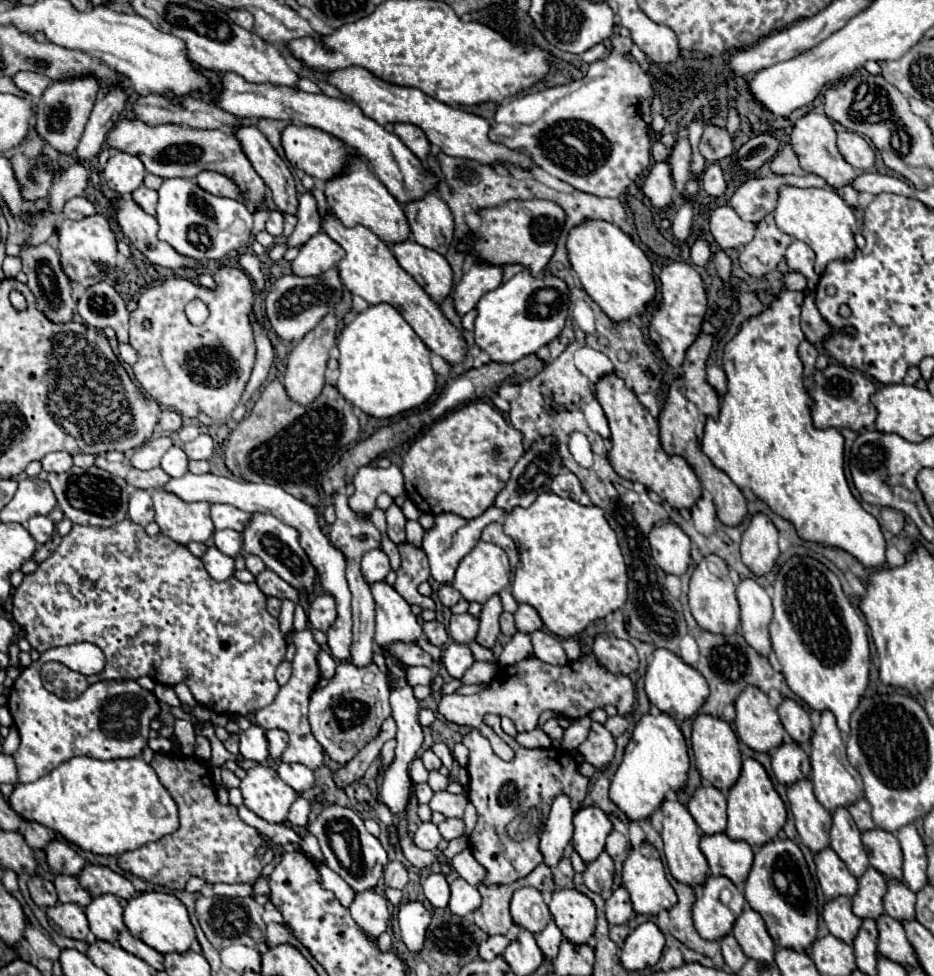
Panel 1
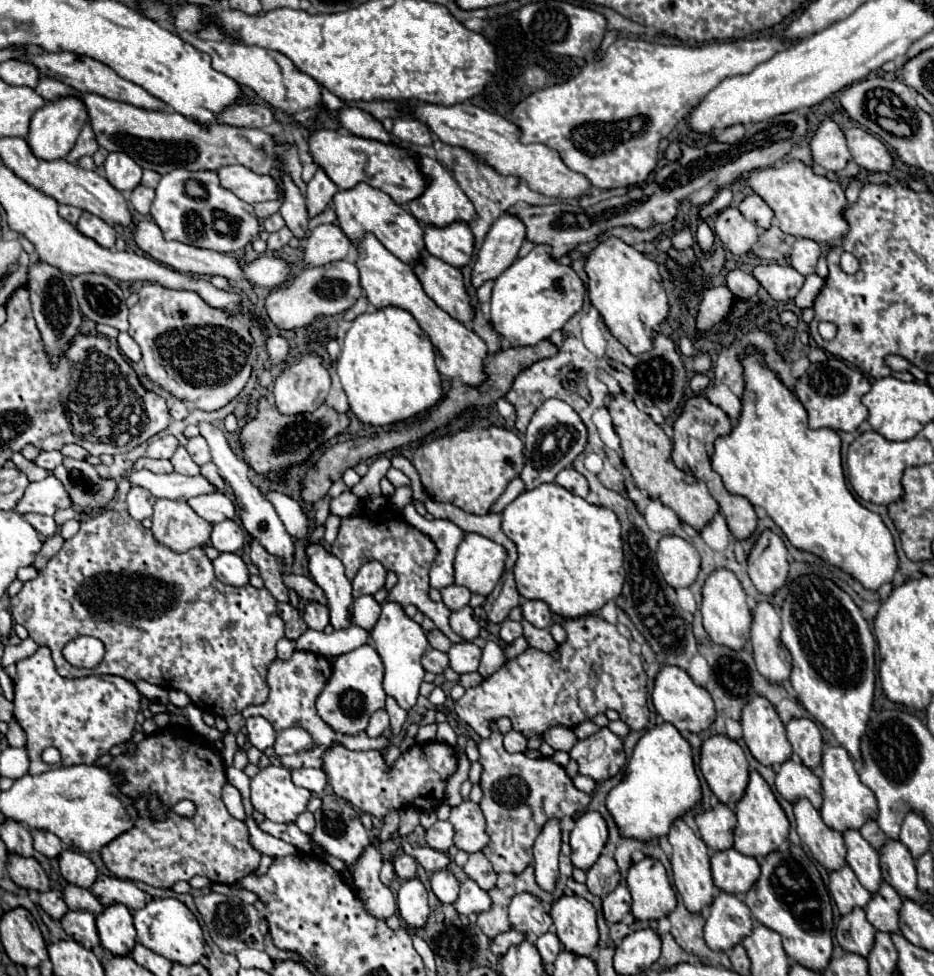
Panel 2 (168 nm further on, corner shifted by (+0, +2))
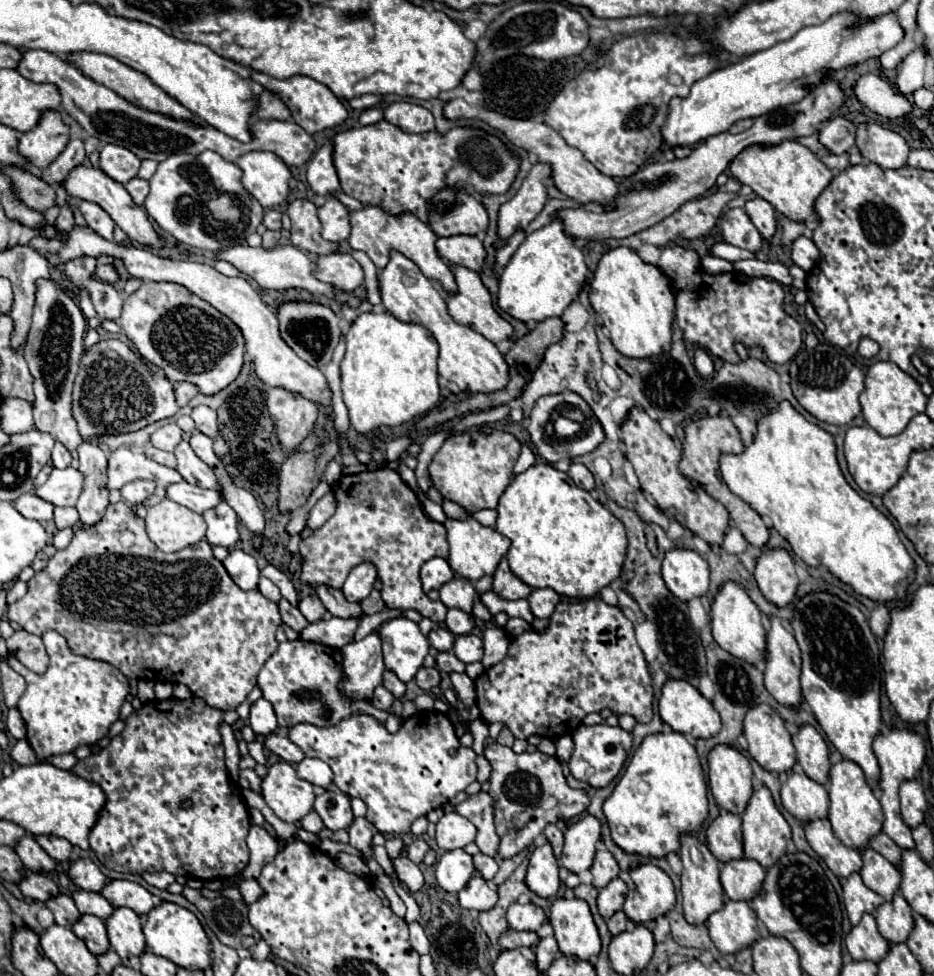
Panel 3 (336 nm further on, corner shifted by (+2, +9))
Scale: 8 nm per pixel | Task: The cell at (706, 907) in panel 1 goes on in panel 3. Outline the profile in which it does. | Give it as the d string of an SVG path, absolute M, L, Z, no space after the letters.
M728 900L722 910L708 918L710 938L722 954L736 954L762 938L758 918L748 902Z

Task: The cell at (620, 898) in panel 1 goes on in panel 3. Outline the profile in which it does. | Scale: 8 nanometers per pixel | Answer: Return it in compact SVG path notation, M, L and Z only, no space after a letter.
M614 878L606 888L602 888L600 894L598 894L598 912L600 912L600 916L610 918L614 912L622 910L626 894L628 894L628 888L620 878Z

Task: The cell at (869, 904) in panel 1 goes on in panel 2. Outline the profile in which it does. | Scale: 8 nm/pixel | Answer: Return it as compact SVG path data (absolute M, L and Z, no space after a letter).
M882 883L880 889L872 895L872 899L866 903L864 913L866 919L878 929L878 931L900 931L898 929L898 905L902 905L902 897L896 893L894 887L888 883Z

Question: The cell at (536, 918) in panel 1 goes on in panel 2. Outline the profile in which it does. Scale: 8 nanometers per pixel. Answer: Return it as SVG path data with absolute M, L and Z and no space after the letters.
M526 891L512 897L508 915L510 915L512 927L532 939L548 933L552 927L552 919L542 907L542 901Z

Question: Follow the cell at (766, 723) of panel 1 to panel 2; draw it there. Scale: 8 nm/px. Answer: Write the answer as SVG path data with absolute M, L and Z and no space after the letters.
M754 697L742 709L740 723L744 729L742 739L760 763L774 765L790 759L792 747L786 739L784 723L766 697Z

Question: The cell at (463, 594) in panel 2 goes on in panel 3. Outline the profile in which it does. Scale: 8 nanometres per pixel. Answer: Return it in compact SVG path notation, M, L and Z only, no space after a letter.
M454 578L440 588L440 600L446 608L460 608L470 614L476 600L476 590L468 578Z

